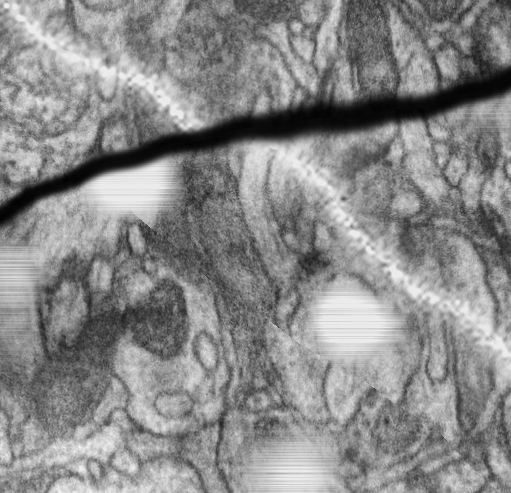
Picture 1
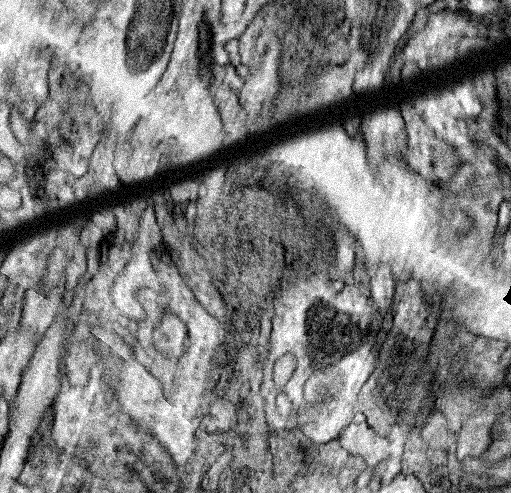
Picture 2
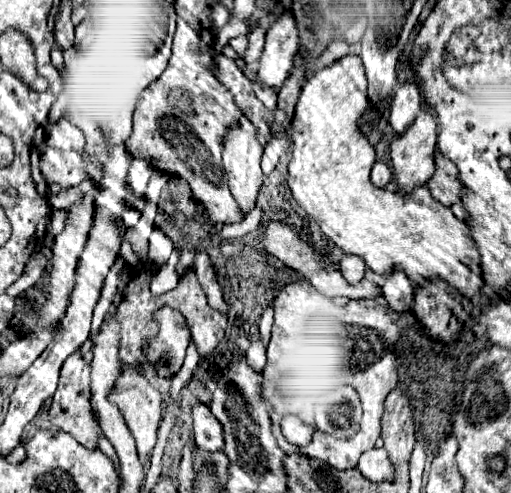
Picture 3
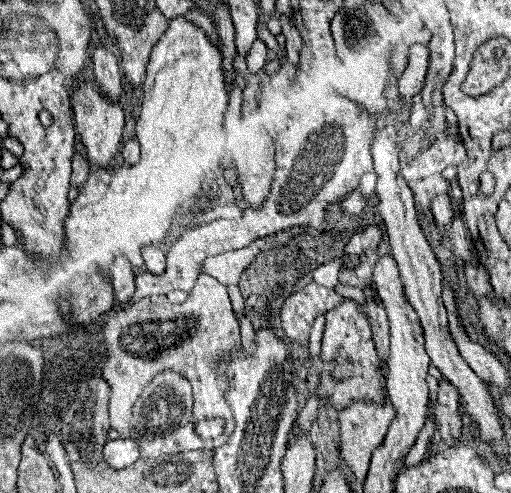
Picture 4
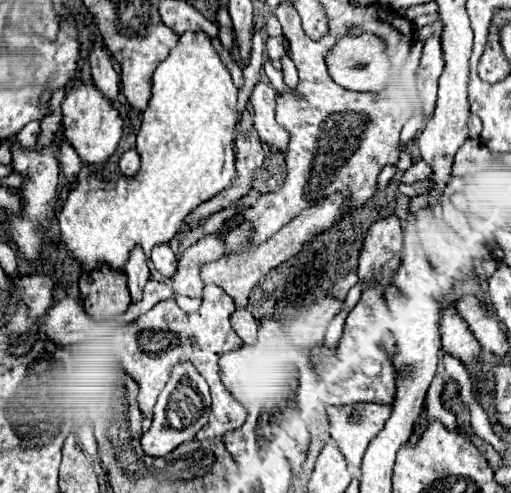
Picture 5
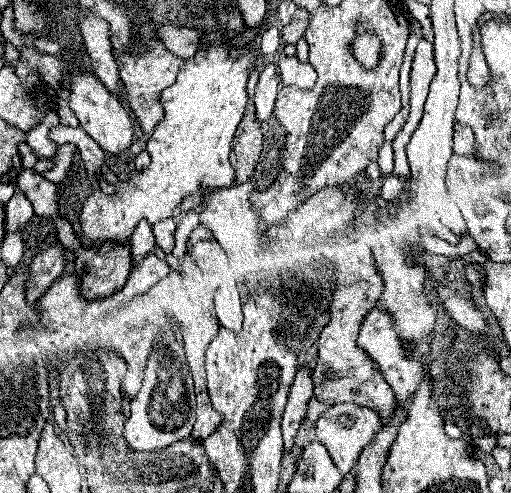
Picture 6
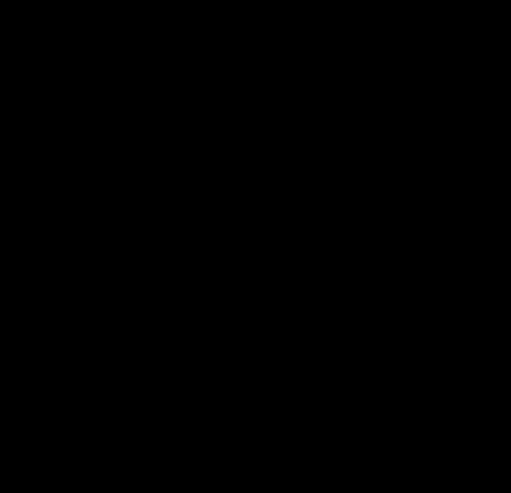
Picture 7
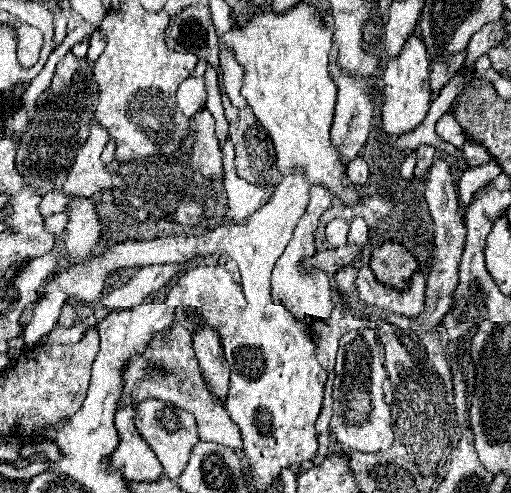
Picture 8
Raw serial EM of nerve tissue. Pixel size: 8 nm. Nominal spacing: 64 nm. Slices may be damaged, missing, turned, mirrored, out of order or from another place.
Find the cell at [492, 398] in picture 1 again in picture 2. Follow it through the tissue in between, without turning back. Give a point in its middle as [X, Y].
[7, 364]

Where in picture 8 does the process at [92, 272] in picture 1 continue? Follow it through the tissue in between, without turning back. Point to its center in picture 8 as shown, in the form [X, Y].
[358, 235]

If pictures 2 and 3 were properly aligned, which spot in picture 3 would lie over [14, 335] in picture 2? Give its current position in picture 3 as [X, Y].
[15, 352]

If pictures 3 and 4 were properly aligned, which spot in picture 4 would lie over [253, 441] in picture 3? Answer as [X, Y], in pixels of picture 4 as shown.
[252, 440]

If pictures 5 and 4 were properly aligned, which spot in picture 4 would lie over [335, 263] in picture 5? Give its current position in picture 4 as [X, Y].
[318, 260]

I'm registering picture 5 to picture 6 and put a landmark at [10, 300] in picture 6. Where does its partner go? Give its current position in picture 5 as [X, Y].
[25, 314]

